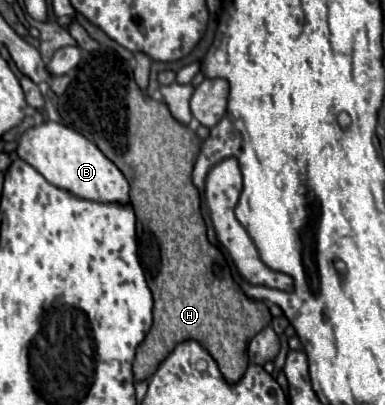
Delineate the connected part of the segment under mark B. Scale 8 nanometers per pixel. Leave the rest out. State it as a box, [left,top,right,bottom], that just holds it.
[16,122,128,206]

